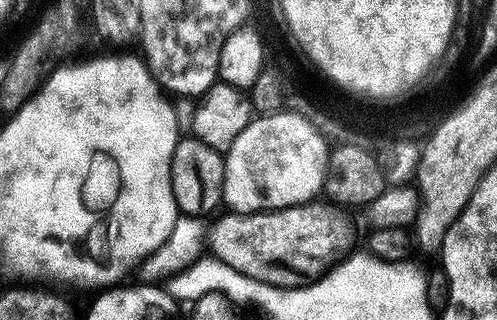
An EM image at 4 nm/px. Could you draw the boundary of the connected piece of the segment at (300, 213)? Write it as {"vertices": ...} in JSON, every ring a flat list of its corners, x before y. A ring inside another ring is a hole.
{"vertices":[[320,203,296,204,293,208,279,208,276,212,225,211,225,216,217,215,215,217,217,220,207,225,207,251,216,259,226,262,226,266,234,266,234,270,258,282,273,284,276,288,297,287,296,272,304,276,300,278,315,278,326,272,333,261,341,255,340,247,344,244,344,232,338,225,328,221,329,205]]}

